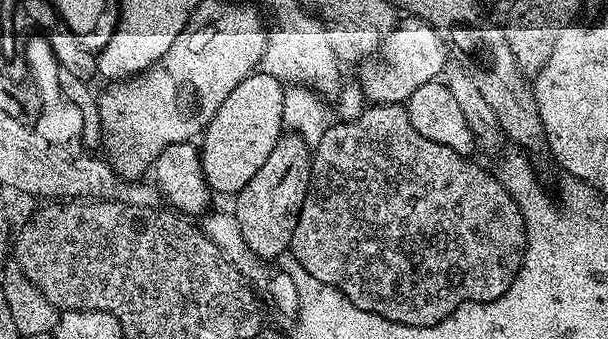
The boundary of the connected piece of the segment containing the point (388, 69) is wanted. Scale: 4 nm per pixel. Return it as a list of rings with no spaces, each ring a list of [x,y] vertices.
[[[407,16],[402,20],[382,40],[380,56],[367,60],[361,66],[363,69],[360,84],[367,102],[376,105],[401,105],[409,101],[416,87],[439,80],[447,61],[451,60],[452,53],[448,42],[439,30],[433,29],[427,21],[420,21],[417,17]]]

